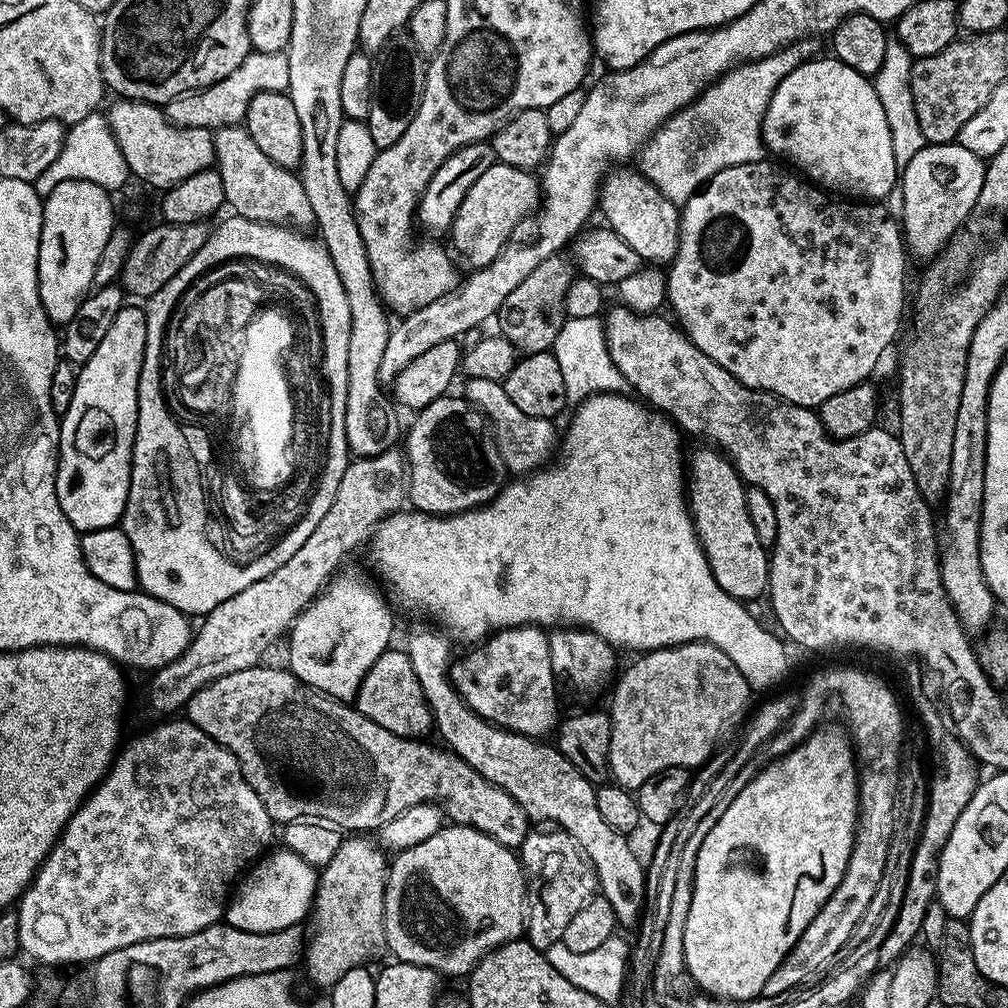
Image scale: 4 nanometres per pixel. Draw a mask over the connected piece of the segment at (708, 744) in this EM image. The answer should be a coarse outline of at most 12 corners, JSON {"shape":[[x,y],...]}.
{"shape":[[713,644],[645,652],[614,684],[607,771],[696,770],[747,706]]}

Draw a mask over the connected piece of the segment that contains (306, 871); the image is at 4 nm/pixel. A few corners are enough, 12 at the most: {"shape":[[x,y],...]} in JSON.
{"shape":[[288,848],[235,885],[226,922],[254,934],[297,927],[317,869]]}

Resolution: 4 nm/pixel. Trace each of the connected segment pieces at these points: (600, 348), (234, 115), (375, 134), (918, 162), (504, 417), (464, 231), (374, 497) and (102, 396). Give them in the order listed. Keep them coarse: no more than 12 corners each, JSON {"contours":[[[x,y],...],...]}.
{"contours":[[[567,317],[552,347],[569,401],[627,389],[603,321]],[[251,51],[216,84],[163,105],[180,128],[240,124],[259,92],[287,93],[284,52]],[[401,30],[372,61],[367,118],[394,146],[424,93],[426,60]],[[925,143],[902,169],[901,217],[967,220],[985,161]],[[471,378],[463,395],[494,426],[504,467],[531,474],[553,459],[555,423],[530,418],[503,383]],[[494,163],[466,190],[451,247],[487,268],[537,207],[527,168]],[[353,459],[302,550],[203,617],[151,673],[168,718],[210,682],[257,667],[399,511],[406,460]],[[122,306],[79,365],[56,493],[83,534],[121,523],[148,314]]]}

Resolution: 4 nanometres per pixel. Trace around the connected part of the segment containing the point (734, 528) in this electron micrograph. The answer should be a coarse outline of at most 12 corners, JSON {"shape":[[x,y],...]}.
{"shape":[[700,446],[686,499],[710,570],[735,600],[768,590],[769,549],[723,452]]}

